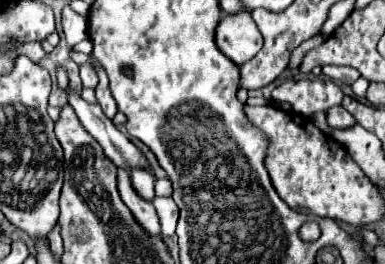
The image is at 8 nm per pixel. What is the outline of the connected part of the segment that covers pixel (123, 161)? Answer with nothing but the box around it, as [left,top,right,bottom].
[65,86,149,172]

